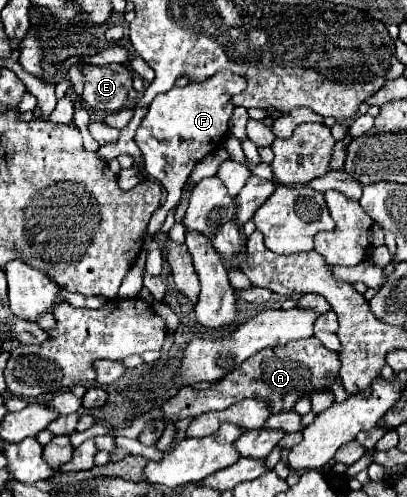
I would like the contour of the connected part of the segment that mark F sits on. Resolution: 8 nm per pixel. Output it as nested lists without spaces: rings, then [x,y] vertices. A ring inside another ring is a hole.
[[[215,73],[213,77],[209,77],[209,81],[203,83],[189,83],[185,87],[173,87],[171,91],[163,93],[161,97],[155,97],[153,103],[149,105],[141,125],[135,131],[135,143],[143,153],[143,167],[147,171],[149,177],[153,177],[157,183],[161,183],[161,187],[167,191],[167,201],[153,213],[147,229],[149,235],[155,235],[161,227],[161,223],[165,221],[165,215],[177,205],[177,201],[181,199],[181,189],[191,173],[191,169],[195,167],[197,161],[201,161],[207,153],[215,151],[217,147],[221,147],[221,139],[227,135],[227,121],[231,117],[233,105],[229,103],[231,95],[241,93],[245,89],[245,79],[237,77],[235,73]]]

